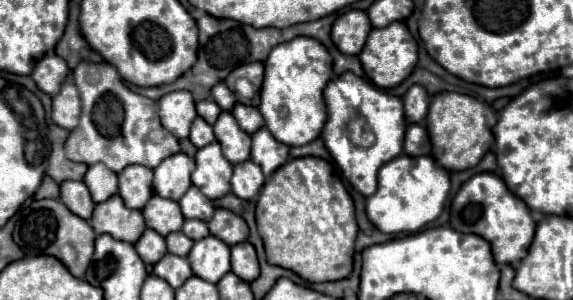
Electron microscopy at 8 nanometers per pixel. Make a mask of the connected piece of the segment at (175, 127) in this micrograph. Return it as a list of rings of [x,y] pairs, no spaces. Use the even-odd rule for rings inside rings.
[[[190,91],[166,93],[158,101],[158,105],[160,105],[162,125],[178,139],[186,139],[190,133],[190,125],[196,117],[196,105]]]

